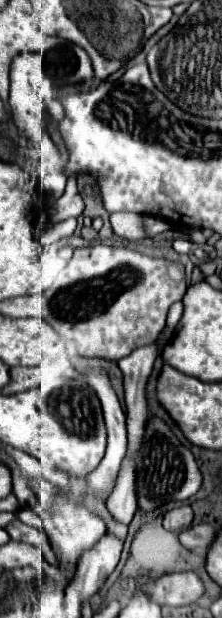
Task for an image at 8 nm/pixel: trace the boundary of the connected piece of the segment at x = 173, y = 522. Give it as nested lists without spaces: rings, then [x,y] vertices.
[[[182,505],[178,509],[172,509],[164,515],[164,529],[182,531],[192,525],[192,509],[188,505]]]

